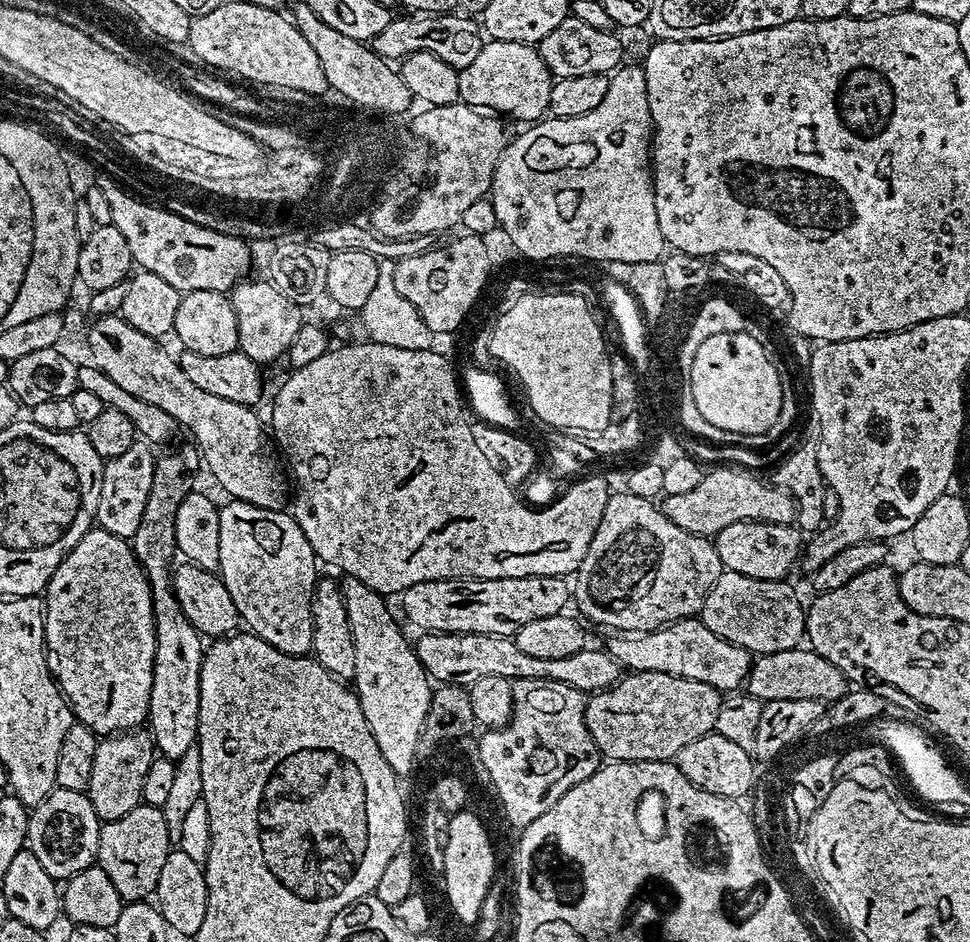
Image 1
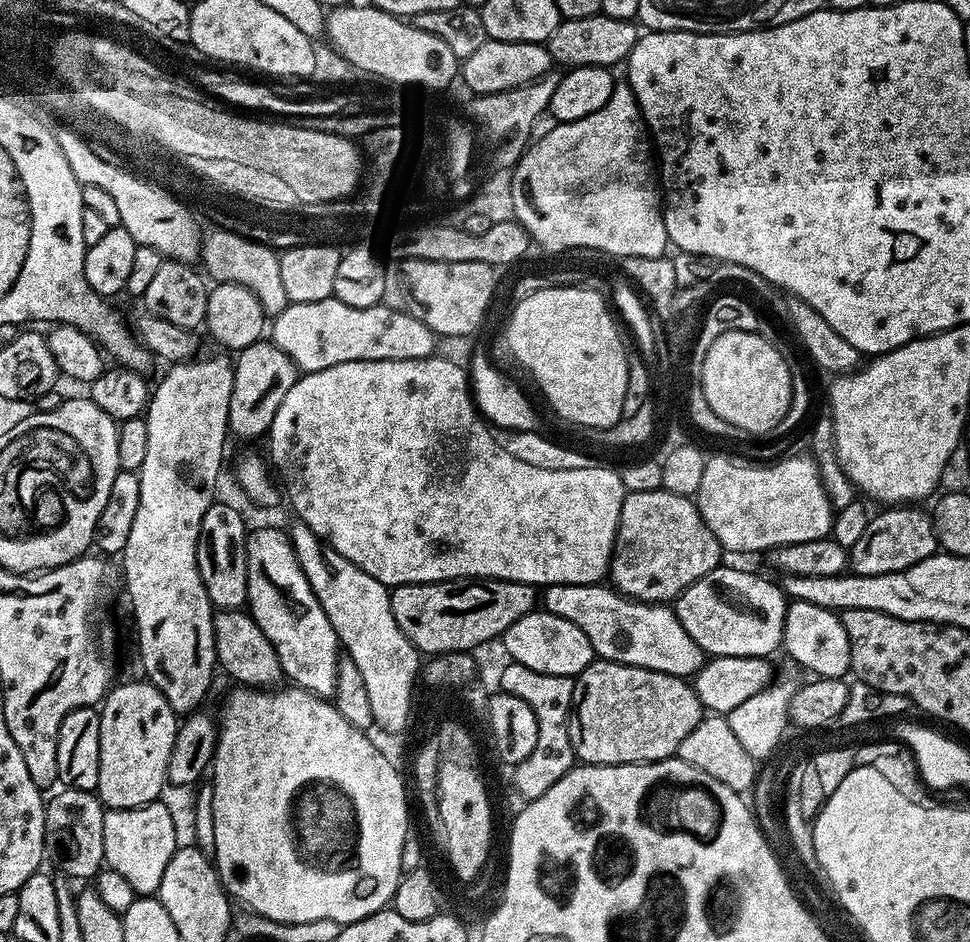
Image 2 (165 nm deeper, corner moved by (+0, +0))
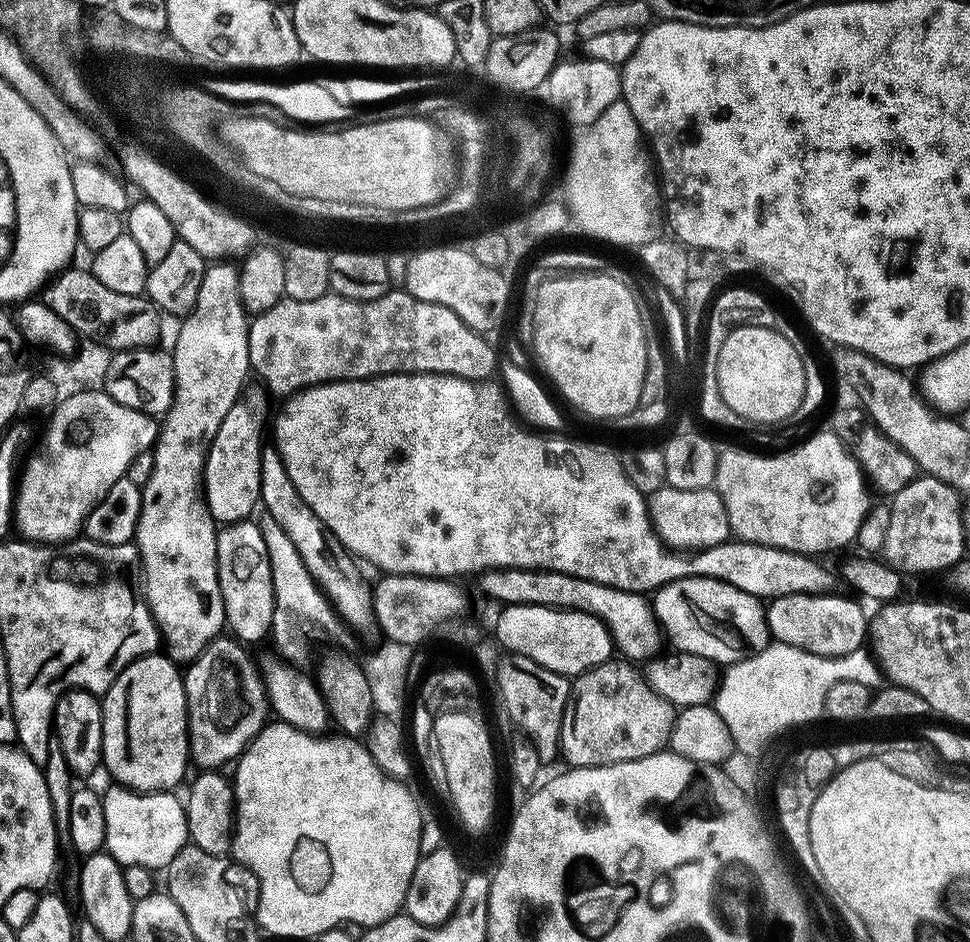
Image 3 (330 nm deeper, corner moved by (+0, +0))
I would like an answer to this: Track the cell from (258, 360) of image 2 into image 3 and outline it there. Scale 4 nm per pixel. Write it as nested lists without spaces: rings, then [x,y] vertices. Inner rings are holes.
[[[245,387],[240,399],[230,406],[230,414],[222,418],[222,426],[218,426],[218,434],[208,451],[207,462],[204,464],[204,493],[208,501],[208,509],[212,519],[221,525],[235,523],[237,520],[247,520],[257,511],[260,504],[260,455],[264,453],[264,423],[269,423],[268,400],[265,389]]]

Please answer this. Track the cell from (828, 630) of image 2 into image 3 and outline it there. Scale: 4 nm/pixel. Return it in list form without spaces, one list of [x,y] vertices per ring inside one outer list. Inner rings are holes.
[[[786,594],[767,605],[768,631],[773,641],[789,644],[819,656],[846,656],[865,647],[869,617],[864,608],[846,596]]]

